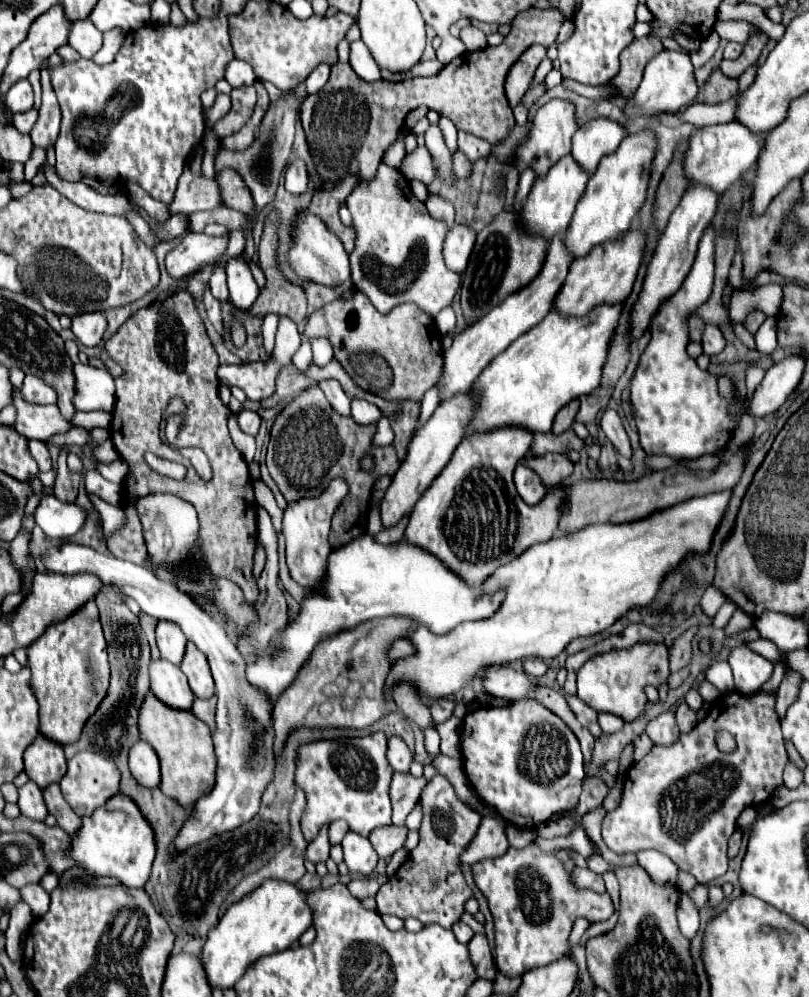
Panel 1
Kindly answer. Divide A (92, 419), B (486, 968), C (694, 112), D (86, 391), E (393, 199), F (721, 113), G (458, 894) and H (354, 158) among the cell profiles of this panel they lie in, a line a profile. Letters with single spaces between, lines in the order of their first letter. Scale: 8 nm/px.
A
B
C F
D
E
G
H

